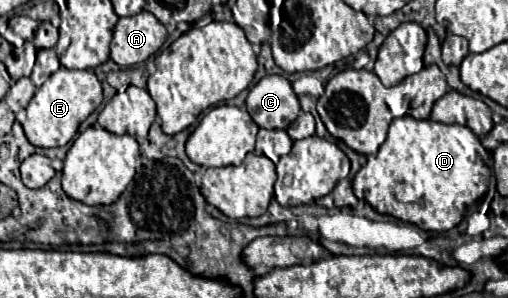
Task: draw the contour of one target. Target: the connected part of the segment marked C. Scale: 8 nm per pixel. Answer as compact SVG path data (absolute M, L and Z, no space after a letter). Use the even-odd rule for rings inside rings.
M264 76L246 98L246 108L260 128L288 128L300 114L300 102L292 84L280 76Z

